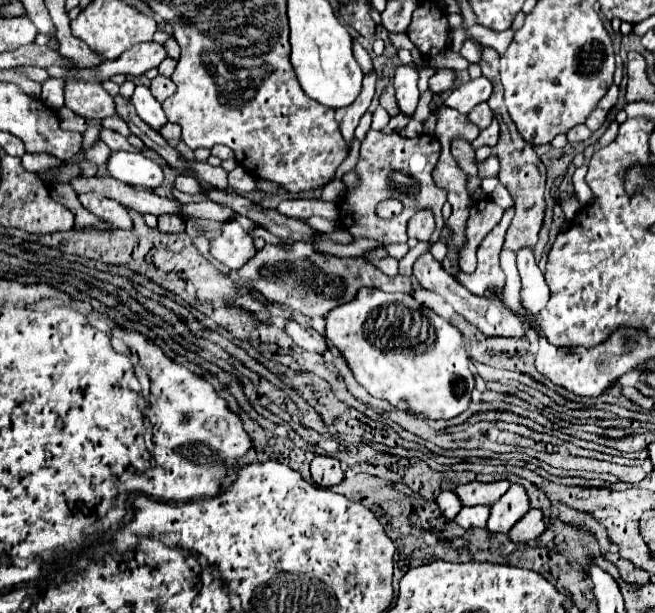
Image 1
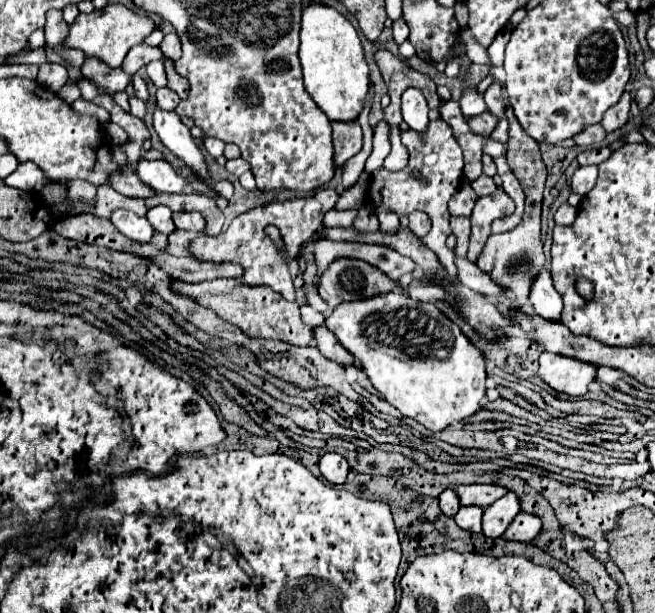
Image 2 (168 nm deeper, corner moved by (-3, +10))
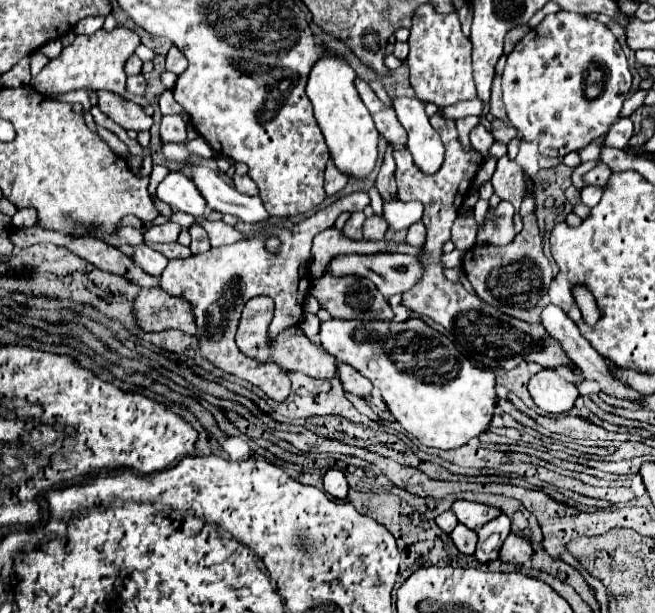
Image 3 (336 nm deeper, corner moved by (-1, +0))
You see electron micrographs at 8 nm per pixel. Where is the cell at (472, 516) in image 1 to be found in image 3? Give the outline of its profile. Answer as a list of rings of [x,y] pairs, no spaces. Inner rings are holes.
[[[457,525],[451,533],[451,539],[453,543],[457,545],[457,549],[465,555],[473,555],[475,553],[475,545],[477,545],[477,533],[471,531],[469,527],[463,527],[463,525]]]

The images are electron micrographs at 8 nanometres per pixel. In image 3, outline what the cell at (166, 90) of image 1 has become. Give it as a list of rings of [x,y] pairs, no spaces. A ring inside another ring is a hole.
[[[167,115],[161,119],[161,139],[163,143],[185,143],[187,141],[187,125],[177,115]]]

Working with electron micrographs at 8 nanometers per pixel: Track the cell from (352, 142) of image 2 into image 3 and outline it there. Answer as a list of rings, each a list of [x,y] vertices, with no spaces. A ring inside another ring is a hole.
[[[329,161],[327,169],[325,169],[325,193],[327,193],[327,197],[337,195],[345,185],[347,185],[347,177],[333,165],[333,161]]]

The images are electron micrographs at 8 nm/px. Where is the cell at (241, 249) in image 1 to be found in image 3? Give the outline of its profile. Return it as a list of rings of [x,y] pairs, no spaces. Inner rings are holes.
[[[363,191],[354,192],[347,197],[341,197],[339,201],[331,203],[325,209],[319,209],[311,217],[303,219],[293,227],[293,231],[277,229],[275,235],[281,239],[281,251],[277,255],[271,255],[265,249],[265,235],[255,235],[253,239],[239,241],[233,245],[213,247],[205,253],[191,255],[189,259],[171,259],[161,275],[159,287],[167,295],[181,297],[193,305],[201,355],[217,369],[259,387],[275,403],[283,403],[291,391],[291,379],[287,377],[287,369],[275,363],[251,361],[235,345],[241,307],[257,295],[267,295],[275,301],[275,315],[269,327],[269,341],[273,341],[281,331],[289,327],[297,327],[303,319],[303,303],[311,287],[311,277],[307,273],[307,267],[309,267],[309,251],[313,237],[333,227],[333,223],[341,213],[363,211],[367,205],[369,205],[369,195]]]

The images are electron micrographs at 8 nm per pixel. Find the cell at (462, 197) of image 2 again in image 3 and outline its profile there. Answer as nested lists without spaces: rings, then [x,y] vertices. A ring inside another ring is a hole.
[[[473,213],[459,215],[457,221],[453,223],[453,237],[451,237],[455,247],[459,251],[467,251],[475,245],[475,237],[477,237],[477,223],[473,219]]]

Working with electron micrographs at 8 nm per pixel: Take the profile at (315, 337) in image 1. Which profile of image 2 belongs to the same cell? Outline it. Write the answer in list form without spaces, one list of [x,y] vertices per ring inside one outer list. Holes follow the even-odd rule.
[[[325,325],[315,327],[315,329],[313,329],[313,337],[315,337],[315,347],[317,347],[323,355],[327,355],[329,359],[337,361],[339,365],[349,365],[349,363],[353,363],[351,353],[347,353],[347,351],[339,345],[339,341],[335,341],[335,335],[333,335]]]

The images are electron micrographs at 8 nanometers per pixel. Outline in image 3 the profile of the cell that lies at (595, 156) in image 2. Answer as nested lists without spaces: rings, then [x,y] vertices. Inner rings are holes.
[[[599,163],[595,169],[591,169],[591,171],[585,175],[585,181],[587,181],[587,185],[603,187],[603,185],[609,181],[609,175],[611,175],[611,169],[605,167],[605,163]]]

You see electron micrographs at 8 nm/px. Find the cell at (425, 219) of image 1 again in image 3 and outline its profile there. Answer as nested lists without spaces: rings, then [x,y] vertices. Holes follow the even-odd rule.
[[[421,221],[413,223],[409,227],[409,233],[407,233],[407,243],[409,245],[423,245],[425,243],[425,225]]]

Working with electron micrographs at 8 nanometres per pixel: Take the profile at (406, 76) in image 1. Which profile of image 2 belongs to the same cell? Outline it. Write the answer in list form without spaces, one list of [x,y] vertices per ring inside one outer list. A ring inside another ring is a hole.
[[[415,87],[407,89],[401,97],[401,111],[403,111],[403,121],[415,129],[415,131],[425,131],[427,123],[429,123],[429,107],[427,101],[423,97],[423,93]]]

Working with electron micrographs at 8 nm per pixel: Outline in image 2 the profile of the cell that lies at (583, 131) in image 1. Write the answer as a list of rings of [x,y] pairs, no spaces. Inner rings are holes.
[[[597,123],[597,125],[587,125],[587,129],[583,129],[583,133],[577,133],[573,137],[573,141],[579,145],[579,147],[589,147],[589,145],[595,145],[595,143],[601,143],[605,139],[605,129]]]

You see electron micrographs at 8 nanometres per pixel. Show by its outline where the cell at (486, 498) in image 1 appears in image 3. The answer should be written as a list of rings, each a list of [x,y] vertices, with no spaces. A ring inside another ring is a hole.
[[[455,501],[453,503],[453,513],[459,519],[459,523],[463,523],[469,529],[479,529],[485,523],[489,523],[491,519],[495,519],[497,515],[501,515],[499,509],[489,507],[489,505],[481,505],[481,503],[471,503],[471,501]]]

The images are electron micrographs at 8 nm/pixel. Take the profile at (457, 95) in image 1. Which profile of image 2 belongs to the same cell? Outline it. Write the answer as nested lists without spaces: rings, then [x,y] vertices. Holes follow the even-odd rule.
[[[467,85],[465,91],[461,93],[459,105],[461,105],[461,111],[463,111],[465,117],[473,117],[473,115],[479,115],[479,113],[485,111],[483,95],[479,93],[477,87],[471,87],[471,85]]]

